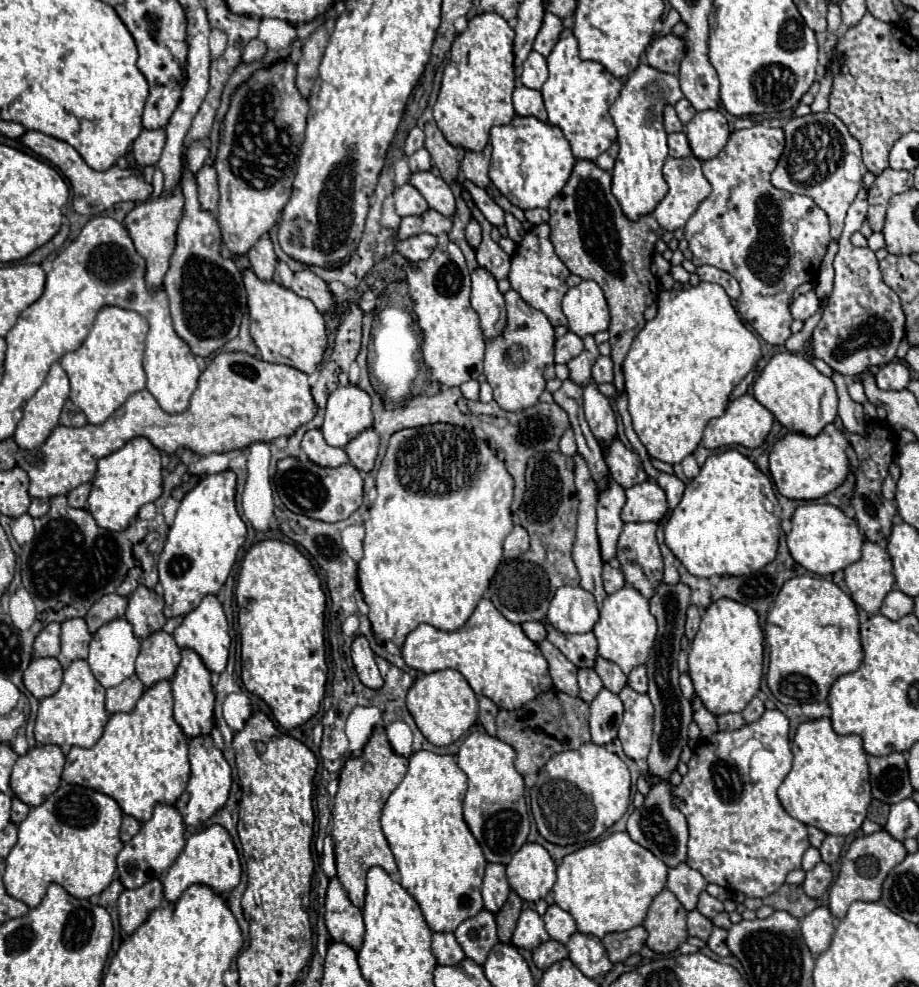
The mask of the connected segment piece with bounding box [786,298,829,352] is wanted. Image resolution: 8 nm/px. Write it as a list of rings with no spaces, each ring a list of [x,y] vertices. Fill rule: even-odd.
[[[824,298],[820,310],[818,310],[818,312],[816,312],[816,314],[814,314],[806,324],[804,324],[804,330],[798,332],[798,334],[792,334],[792,338],[786,342],[786,348],[788,348],[790,352],[804,352],[804,344],[806,344],[806,340],[810,338],[812,328],[818,324],[818,320],[820,320],[820,316],[822,316],[822,312],[824,312],[828,302],[828,298]]]

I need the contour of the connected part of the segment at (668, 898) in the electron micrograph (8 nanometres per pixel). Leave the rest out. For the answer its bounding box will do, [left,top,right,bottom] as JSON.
[644,888,688,954]

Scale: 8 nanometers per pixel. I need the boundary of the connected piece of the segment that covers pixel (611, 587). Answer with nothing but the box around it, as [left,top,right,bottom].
[602,564,626,594]

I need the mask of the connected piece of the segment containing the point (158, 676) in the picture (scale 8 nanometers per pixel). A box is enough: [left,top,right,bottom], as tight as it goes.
[136,630,180,688]

